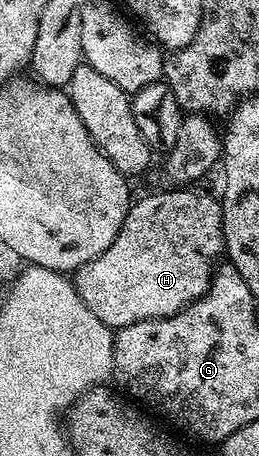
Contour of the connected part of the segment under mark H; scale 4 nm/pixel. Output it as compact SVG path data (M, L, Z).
M168 189L156 191L153 195L144 195L133 202L128 216L118 229L118 237L110 244L106 253L98 253L94 261L82 265L74 272L74 286L78 297L102 321L102 325L119 329L134 325L138 321L165 319L182 309L186 309L195 299L202 298L212 283L216 258L225 254L224 222L219 198L207 195L198 189Z

